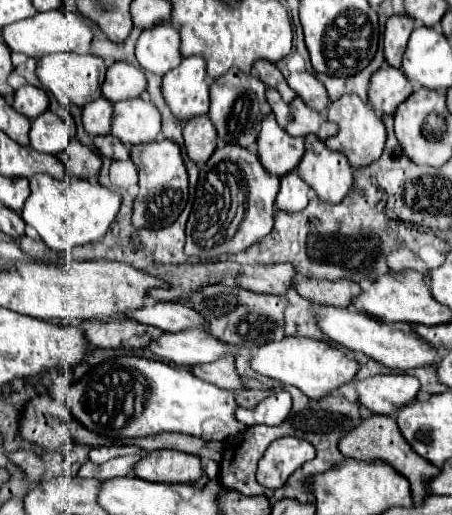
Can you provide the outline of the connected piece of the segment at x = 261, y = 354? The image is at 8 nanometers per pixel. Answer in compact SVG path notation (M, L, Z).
M282 337L280 341L268 341L262 347L258 347L256 353L250 357L252 371L276 379L282 385L294 385L302 389L304 395L312 399L320 399L322 395L328 395L330 391L338 389L340 385L354 379L358 371L358 363L350 359L344 351L338 347L316 341L316 339L304 339L304 337Z

